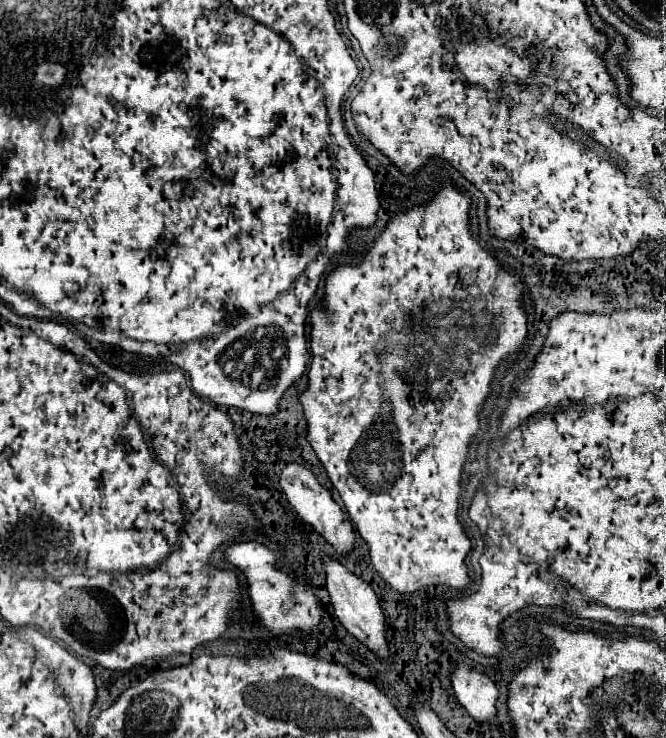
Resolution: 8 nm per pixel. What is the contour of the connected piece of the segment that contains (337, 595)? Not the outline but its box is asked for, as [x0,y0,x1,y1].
[320,551,390,659]

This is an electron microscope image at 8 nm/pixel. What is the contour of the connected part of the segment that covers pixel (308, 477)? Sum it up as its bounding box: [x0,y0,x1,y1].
[280,463,354,551]

